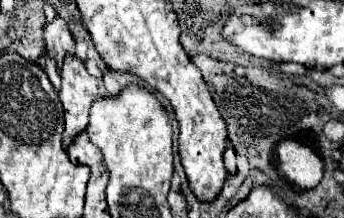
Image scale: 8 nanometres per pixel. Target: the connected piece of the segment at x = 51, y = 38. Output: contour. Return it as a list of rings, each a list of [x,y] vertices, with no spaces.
[[[55,16],[53,20],[45,22],[43,34],[45,34],[45,44],[47,44],[49,54],[57,60],[57,68],[61,68],[63,58],[75,52],[75,42],[73,42],[67,22],[61,16]]]

